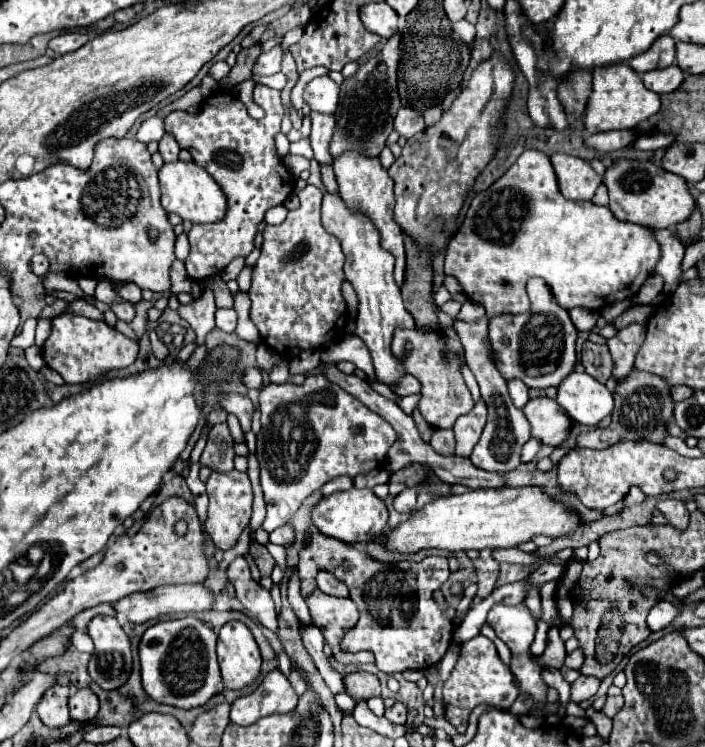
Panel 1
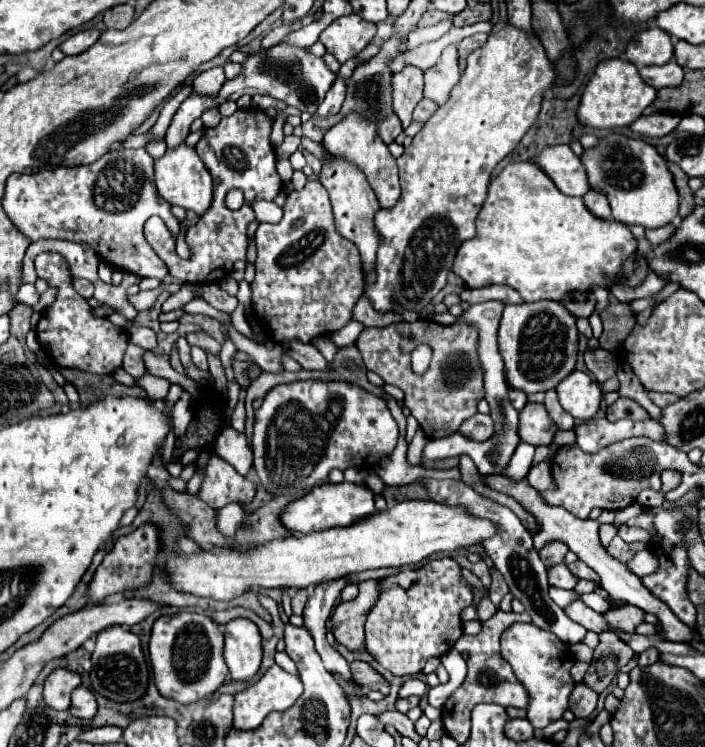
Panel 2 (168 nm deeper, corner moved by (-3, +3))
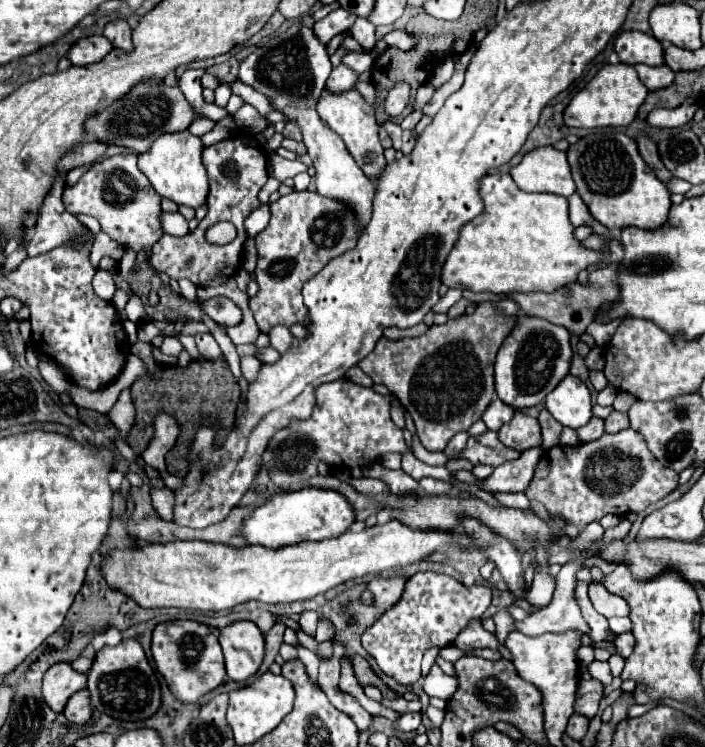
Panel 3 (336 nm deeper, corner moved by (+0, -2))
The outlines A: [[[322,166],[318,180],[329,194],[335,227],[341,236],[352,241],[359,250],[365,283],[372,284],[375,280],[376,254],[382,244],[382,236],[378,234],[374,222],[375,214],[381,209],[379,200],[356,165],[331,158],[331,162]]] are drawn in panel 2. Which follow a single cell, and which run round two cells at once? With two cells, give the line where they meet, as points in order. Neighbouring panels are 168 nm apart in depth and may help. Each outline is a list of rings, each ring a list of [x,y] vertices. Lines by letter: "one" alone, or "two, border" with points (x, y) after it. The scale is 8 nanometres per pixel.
A: one

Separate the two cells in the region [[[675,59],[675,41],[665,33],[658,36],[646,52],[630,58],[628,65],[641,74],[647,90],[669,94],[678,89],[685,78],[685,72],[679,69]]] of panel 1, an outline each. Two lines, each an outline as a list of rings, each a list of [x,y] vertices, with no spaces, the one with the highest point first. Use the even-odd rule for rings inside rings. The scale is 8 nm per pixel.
[[[667,33],[658,36],[652,43],[652,46],[637,54],[636,57],[630,58],[628,65],[641,75],[654,69],[668,68],[675,64],[676,47],[675,41]]]
[[[671,64],[668,68],[654,69],[649,72],[644,72],[642,83],[647,90],[656,94],[669,94],[678,89],[685,78],[685,72],[679,69],[678,65]]]

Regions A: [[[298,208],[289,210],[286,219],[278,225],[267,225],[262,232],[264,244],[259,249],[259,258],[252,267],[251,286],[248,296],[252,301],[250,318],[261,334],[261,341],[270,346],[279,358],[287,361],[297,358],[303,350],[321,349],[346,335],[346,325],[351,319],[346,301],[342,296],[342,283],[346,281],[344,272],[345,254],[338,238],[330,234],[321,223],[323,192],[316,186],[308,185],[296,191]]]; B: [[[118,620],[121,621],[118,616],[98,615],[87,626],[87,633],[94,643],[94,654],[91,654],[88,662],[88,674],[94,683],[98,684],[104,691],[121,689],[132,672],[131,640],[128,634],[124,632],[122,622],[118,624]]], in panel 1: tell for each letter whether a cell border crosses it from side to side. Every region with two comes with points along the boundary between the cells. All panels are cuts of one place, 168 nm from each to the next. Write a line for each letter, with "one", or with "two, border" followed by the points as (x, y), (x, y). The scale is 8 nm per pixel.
A: one
B: one

